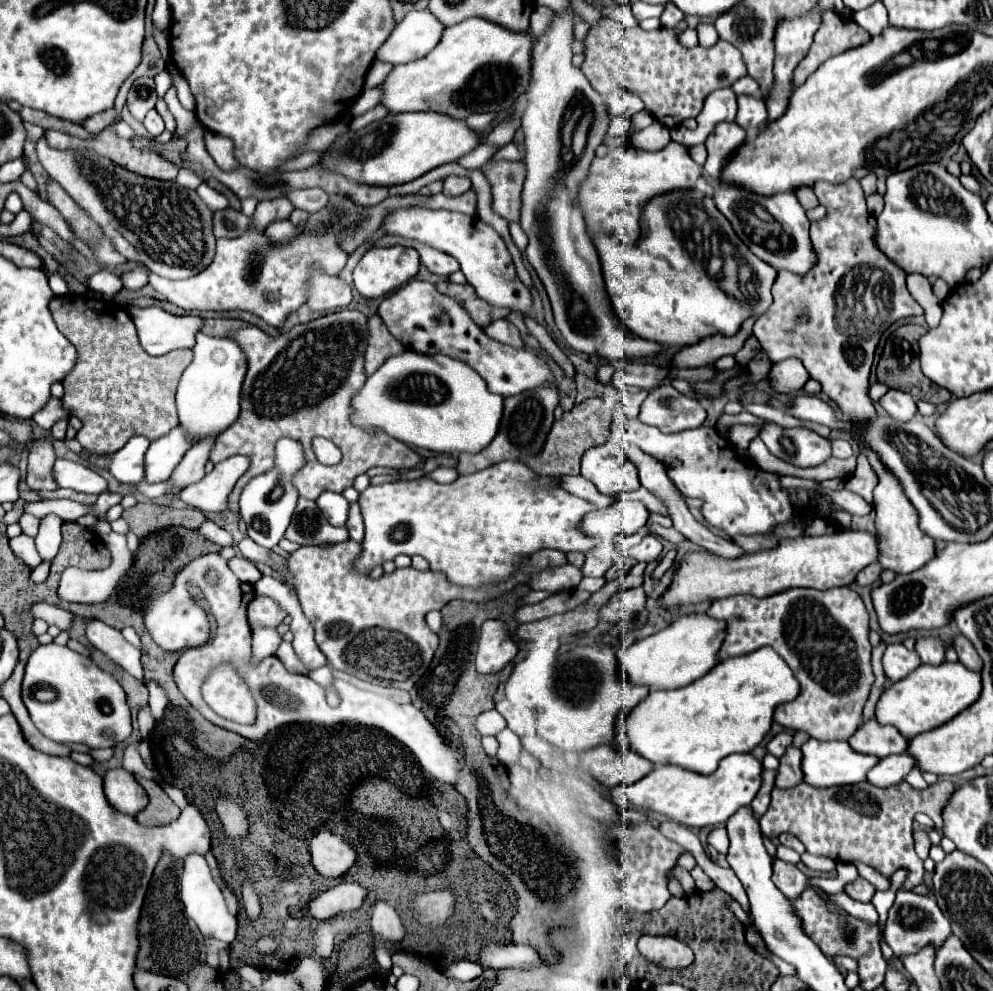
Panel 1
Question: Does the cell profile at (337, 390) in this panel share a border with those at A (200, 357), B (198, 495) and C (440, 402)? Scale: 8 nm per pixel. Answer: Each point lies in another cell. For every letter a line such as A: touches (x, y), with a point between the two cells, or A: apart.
A: touches (241, 385)
B: touches (240, 476)
C: touches (376, 428)

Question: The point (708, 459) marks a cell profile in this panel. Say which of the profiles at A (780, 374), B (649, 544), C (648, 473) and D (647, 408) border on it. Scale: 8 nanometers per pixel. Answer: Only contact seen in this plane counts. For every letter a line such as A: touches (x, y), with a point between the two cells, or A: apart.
A: apart
B: apart
C: touches (662, 463)
D: touches (667, 433)

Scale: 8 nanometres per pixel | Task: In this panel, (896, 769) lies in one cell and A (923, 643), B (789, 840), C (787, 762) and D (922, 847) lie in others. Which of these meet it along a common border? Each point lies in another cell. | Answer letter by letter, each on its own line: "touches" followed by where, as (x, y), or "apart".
A: apart
B: apart
C: apart
D: apart

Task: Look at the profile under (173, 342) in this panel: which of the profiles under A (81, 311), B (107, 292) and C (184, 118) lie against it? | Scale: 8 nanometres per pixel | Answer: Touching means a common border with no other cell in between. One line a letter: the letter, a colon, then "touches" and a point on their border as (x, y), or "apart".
A: touches (143, 347)
B: apart
C: apart

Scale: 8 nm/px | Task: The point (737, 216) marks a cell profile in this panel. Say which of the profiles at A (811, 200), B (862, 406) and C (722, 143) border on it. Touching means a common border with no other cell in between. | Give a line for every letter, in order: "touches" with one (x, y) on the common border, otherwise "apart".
A: touches (799, 202)
B: touches (816, 257)
C: touches (710, 176)

